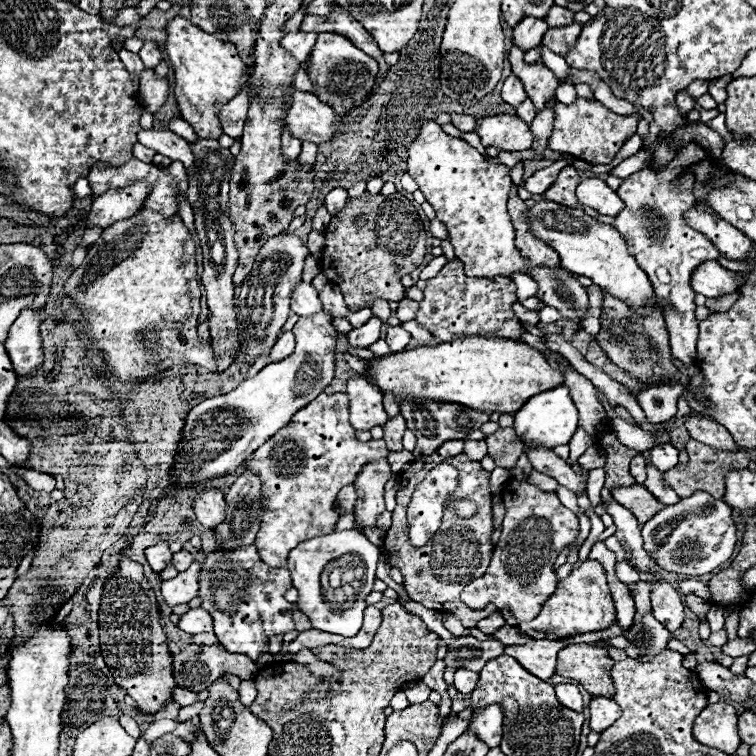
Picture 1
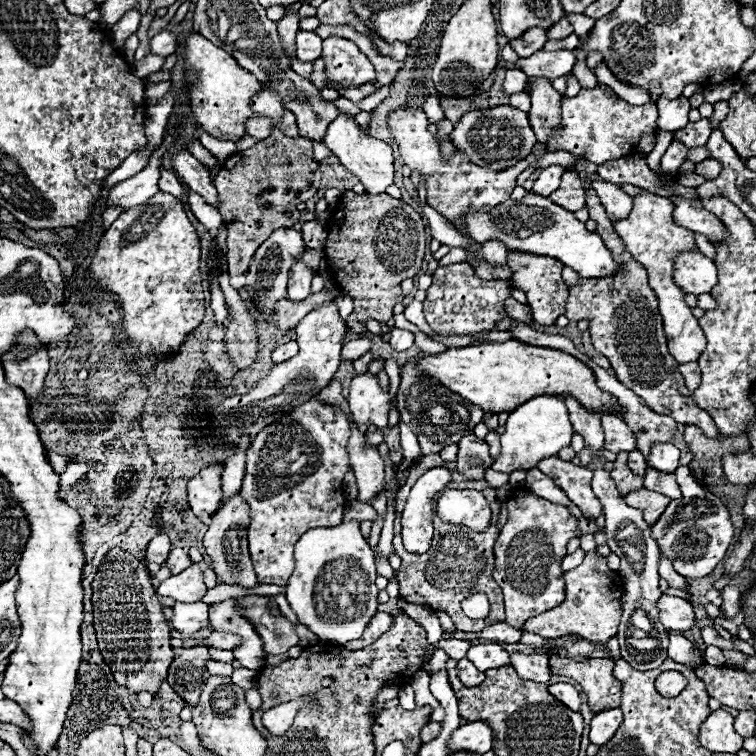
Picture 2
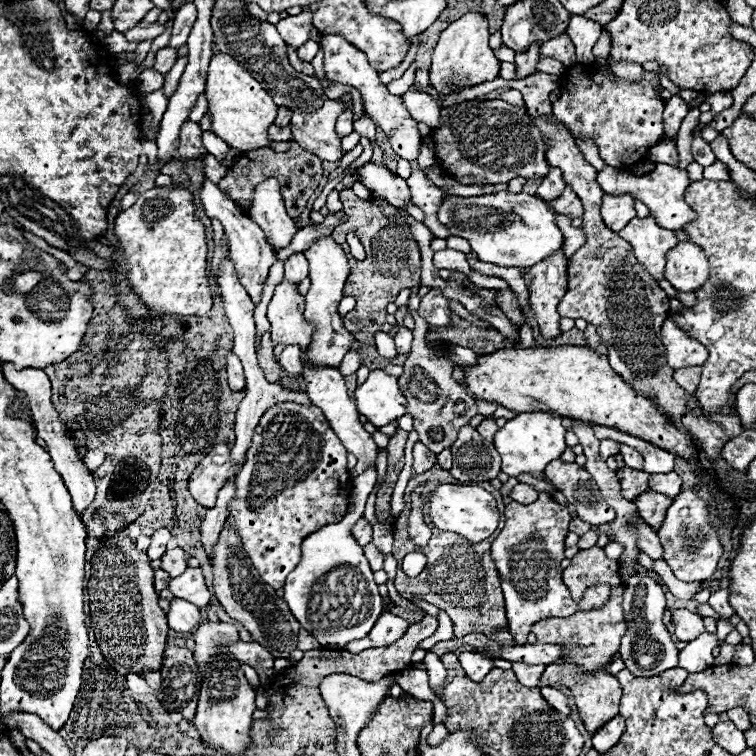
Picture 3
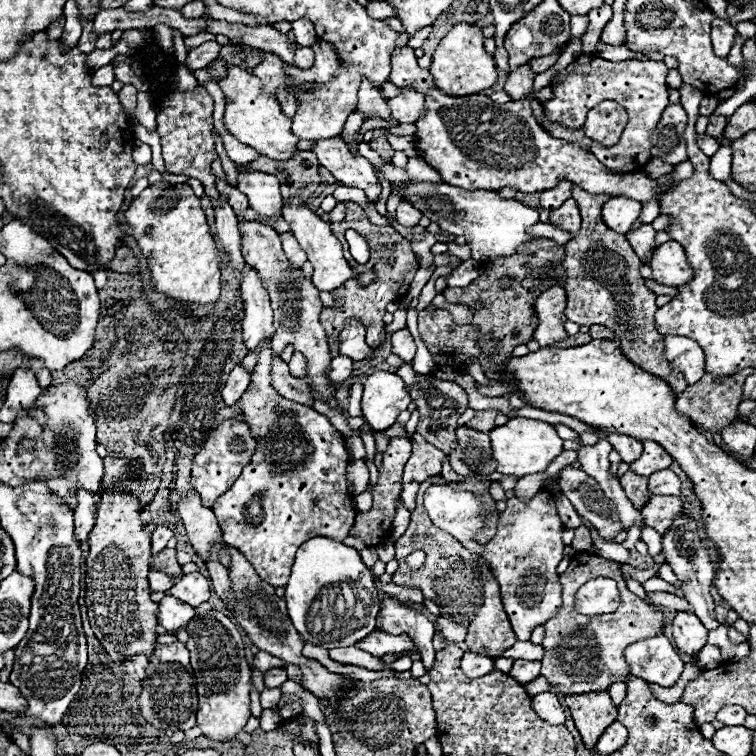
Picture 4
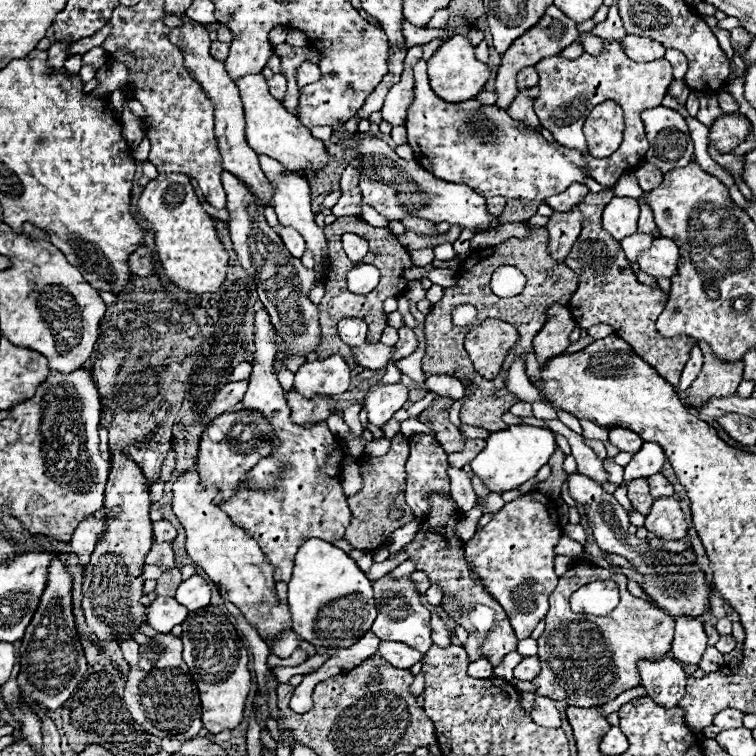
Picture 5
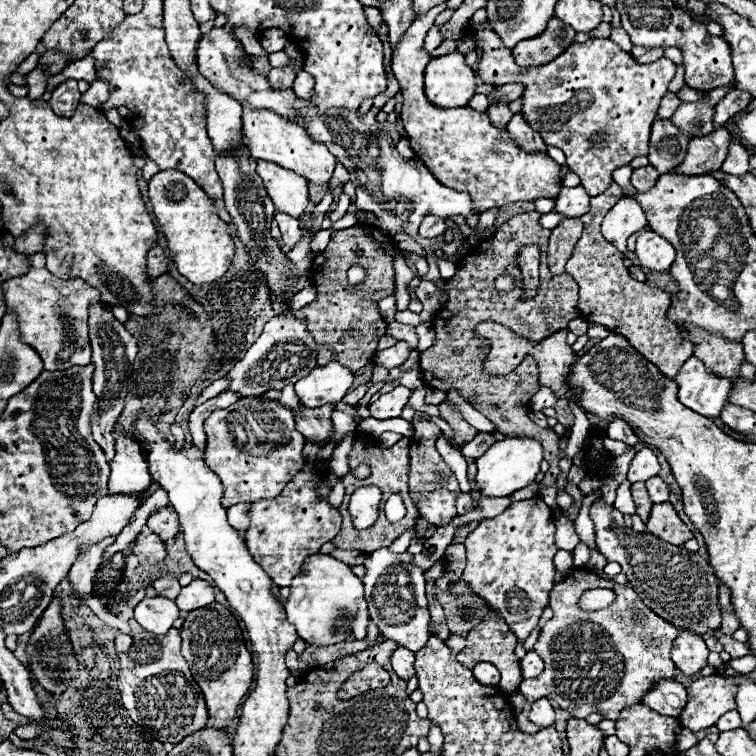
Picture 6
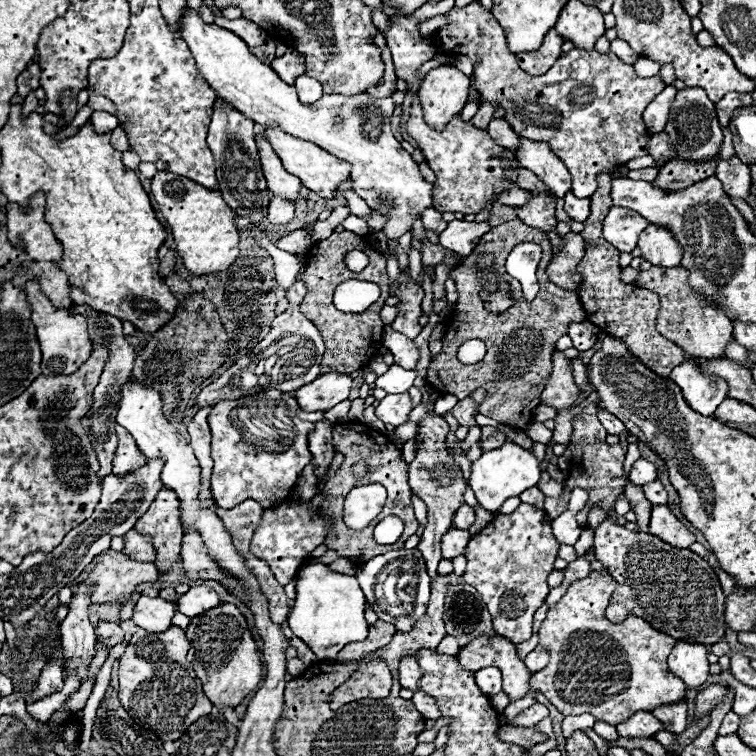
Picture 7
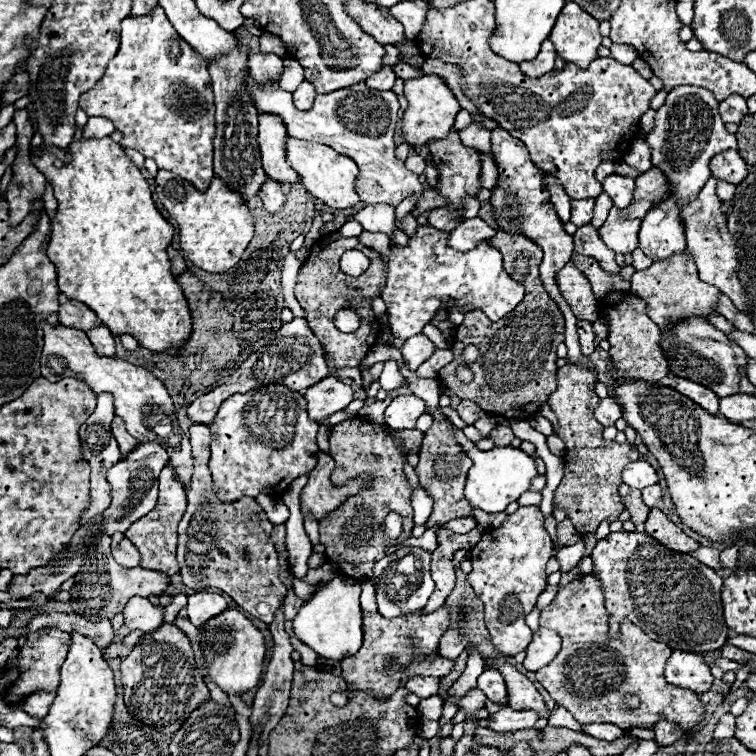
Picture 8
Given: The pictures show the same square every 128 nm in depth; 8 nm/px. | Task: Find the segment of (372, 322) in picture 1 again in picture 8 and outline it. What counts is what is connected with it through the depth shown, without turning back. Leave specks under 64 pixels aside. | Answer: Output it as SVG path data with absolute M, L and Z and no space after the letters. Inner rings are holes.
M326 376L320 382L312 384L306 394L304 394L306 402L308 402L308 416L312 420L320 420L326 418L334 412L340 412L342 408L346 408L354 398L352 398L352 386L340 382L334 376Z

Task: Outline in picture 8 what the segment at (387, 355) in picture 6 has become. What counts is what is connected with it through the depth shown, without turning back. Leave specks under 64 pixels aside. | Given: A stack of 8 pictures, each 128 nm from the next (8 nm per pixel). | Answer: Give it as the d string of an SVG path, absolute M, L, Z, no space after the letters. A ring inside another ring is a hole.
M418 334L418 336L414 336L414 338L408 338L408 340L402 344L402 348L400 348L402 358L404 358L404 366L406 366L408 370L416 370L422 362L426 362L426 360L432 356L434 348L436 348L436 346L434 346L434 344L430 342L430 338L424 336L424 334Z

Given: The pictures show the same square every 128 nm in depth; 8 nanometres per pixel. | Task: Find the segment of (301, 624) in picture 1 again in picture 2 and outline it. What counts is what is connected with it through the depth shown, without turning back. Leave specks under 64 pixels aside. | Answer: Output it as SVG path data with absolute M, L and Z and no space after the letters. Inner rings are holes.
M279 594L275 596L276 603L281 611L281 613L289 619L292 623L297 623L298 619L295 613L292 611L285 595Z

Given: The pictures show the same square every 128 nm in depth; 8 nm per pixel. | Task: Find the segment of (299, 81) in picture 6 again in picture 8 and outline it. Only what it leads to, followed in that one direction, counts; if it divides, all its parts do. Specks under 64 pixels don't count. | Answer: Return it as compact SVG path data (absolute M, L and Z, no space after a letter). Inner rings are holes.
M302 82L300 86L298 86L298 90L294 90L294 104L300 108L300 110L306 110L306 108L310 108L312 104L314 104L314 100L316 100L316 88L314 88L314 84L312 82Z

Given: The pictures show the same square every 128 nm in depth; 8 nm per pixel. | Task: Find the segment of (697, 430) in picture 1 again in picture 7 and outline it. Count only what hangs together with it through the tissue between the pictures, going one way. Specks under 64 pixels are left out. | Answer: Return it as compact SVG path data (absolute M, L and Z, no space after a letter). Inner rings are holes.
M610 172L598 176L598 190L592 194L592 212L590 216L584 220L584 230L580 232L586 240L586 250L582 260L578 262L578 274L582 276L582 282L578 284L578 296L580 302L586 310L586 316L592 324L596 324L602 332L606 332L608 336L616 336L620 338L626 348L640 358L650 370L654 370L660 376L668 376L678 364L682 364L688 356L686 352L676 346L674 342L670 342L668 338L664 338L658 328L656 328L656 318L658 318L658 310L660 310L660 298L658 294L646 290L646 288L638 288L634 284L626 284L620 280L620 264L618 264L618 256L620 252L610 246L600 230L602 230L602 218L606 218L610 206L612 206L612 198L610 198Z

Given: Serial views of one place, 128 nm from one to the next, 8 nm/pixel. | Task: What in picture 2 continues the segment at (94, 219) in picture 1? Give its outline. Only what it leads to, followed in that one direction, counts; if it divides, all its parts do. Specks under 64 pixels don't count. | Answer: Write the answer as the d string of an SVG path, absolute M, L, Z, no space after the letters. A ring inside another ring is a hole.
M166 136L166 140L152 154L150 164L142 172L138 172L136 176L132 176L132 178L128 178L128 180L118 182L116 186L112 186L110 194L106 198L106 208L120 206L122 210L130 210L134 206L144 204L154 194L158 194L160 192L160 188L158 188L158 180L160 180L158 166L162 164L164 156L168 154L168 150L172 146L174 146L174 136Z

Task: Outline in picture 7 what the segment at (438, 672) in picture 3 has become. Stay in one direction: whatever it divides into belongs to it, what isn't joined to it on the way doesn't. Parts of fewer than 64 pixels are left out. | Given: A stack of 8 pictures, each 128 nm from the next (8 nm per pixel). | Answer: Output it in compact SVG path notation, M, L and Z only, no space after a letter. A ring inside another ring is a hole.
M416 548L386 552L384 556L376 558L376 564L374 560L368 560L358 568L356 578L366 594L368 606L378 614L382 622L394 624L396 632L408 634L412 626L426 614L426 606L430 600L430 576L426 572L424 558ZM400 572L406 572L406 574L400 574Z

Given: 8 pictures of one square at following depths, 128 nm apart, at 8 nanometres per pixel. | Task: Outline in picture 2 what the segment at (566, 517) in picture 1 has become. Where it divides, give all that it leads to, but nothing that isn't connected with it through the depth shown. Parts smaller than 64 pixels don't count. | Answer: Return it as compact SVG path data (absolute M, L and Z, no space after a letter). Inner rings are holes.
M516 488L512 490L512 496L506 502L508 508L508 522L500 530L500 536L494 544L494 580L504 592L504 604L506 604L506 624L522 630L524 622L558 606L562 602L562 570L560 562L566 556L566 544L572 538L580 538L578 518L570 514L566 506L552 504L536 494L532 494L528 488ZM478 592L478 594L470 594L468 598L464 598L462 610L470 616L470 618L486 618L488 614L488 596Z

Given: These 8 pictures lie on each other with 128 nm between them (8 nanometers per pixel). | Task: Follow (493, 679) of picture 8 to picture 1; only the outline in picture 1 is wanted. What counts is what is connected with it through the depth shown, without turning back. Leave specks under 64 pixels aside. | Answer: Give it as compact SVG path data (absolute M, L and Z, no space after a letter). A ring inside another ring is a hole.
M458 670L454 674L454 686L462 694L472 692L476 688L476 682L478 682L478 674L474 674L472 670Z

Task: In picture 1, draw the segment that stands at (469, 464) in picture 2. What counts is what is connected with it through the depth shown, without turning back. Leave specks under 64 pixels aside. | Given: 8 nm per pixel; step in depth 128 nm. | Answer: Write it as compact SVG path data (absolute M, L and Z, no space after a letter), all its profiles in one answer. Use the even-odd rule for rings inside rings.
M470 440L470 442L466 442L464 454L468 458L474 458L474 460L480 462L486 456L486 442L484 440Z

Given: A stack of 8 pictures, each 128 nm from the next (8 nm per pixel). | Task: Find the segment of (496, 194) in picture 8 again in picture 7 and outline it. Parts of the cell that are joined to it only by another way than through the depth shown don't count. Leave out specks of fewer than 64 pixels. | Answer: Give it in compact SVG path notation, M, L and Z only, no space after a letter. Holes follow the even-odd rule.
M492 118L488 124L488 134L500 144L506 146L508 150L516 150L518 148L518 138L516 132L510 128L510 124L504 118ZM532 192L530 202L524 206L518 206L516 210L518 210L518 216L522 218L522 222L526 222L532 228L544 230L548 234L548 238L552 242L552 252L556 252L560 246L560 236L554 232L554 226L558 222L554 216L554 210L556 210L554 198L550 198L546 194ZM580 356L572 358L572 366L574 366L574 382L576 382L580 394L586 394L586 388L588 388L588 382L586 382L586 366L582 364Z

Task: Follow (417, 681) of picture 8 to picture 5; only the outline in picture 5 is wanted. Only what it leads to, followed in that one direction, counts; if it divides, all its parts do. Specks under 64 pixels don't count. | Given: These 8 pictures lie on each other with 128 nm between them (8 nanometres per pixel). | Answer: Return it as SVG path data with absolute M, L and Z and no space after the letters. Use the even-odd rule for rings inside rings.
M388 640L380 642L376 654L382 656L382 658L384 658L386 662L390 662L392 666L402 668L402 670L406 670L406 668L410 668L412 664L416 664L416 662L422 660L422 654L418 654L418 650L402 644L402 642L388 642Z

